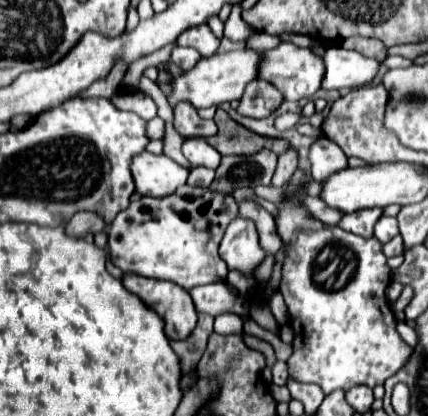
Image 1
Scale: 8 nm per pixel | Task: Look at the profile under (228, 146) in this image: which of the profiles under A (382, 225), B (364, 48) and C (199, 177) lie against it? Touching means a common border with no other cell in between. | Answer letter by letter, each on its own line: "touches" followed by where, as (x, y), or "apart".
A: apart
B: apart
C: apart

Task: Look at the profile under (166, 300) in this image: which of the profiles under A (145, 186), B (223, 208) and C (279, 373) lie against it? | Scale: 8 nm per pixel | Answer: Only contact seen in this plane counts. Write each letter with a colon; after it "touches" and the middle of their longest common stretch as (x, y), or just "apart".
A: apart
B: touches (158, 279)
C: apart

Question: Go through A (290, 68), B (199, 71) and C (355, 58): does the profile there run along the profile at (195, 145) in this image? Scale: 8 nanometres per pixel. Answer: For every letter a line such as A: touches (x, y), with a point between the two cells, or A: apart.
A: apart
B: apart
C: apart

